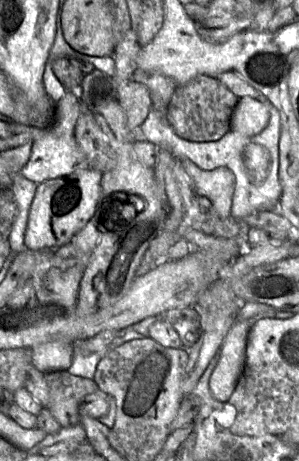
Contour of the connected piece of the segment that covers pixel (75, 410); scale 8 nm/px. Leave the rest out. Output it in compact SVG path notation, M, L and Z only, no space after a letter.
M67 371L46 374L45 379L50 394L46 408L60 427L67 429L80 424L80 406L87 396L97 392L97 384Z

